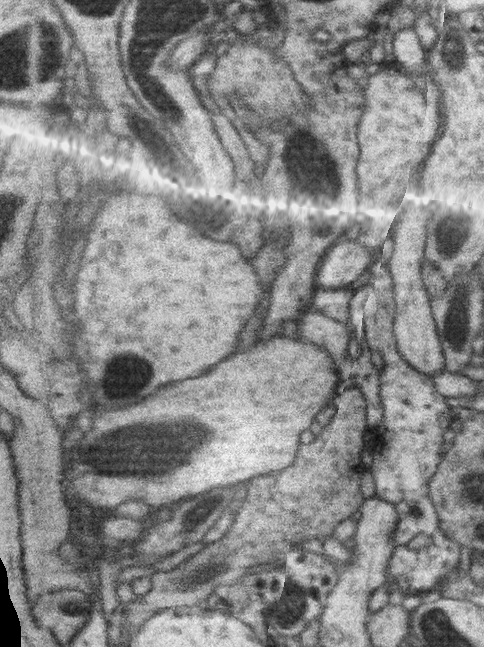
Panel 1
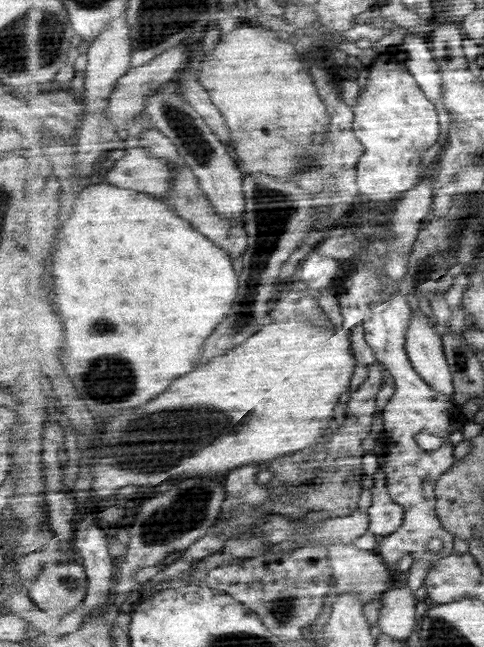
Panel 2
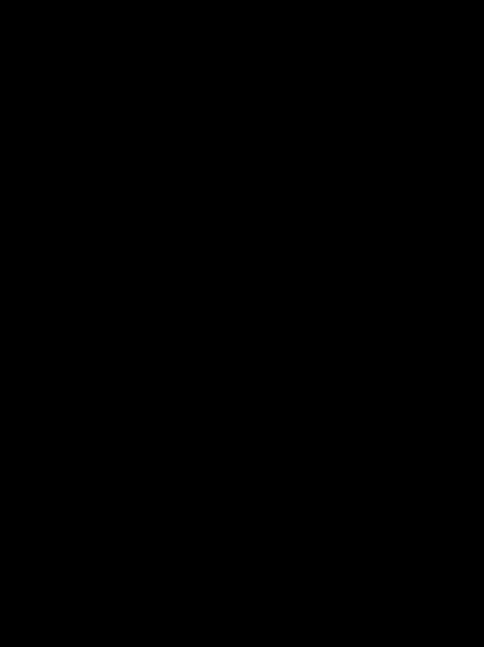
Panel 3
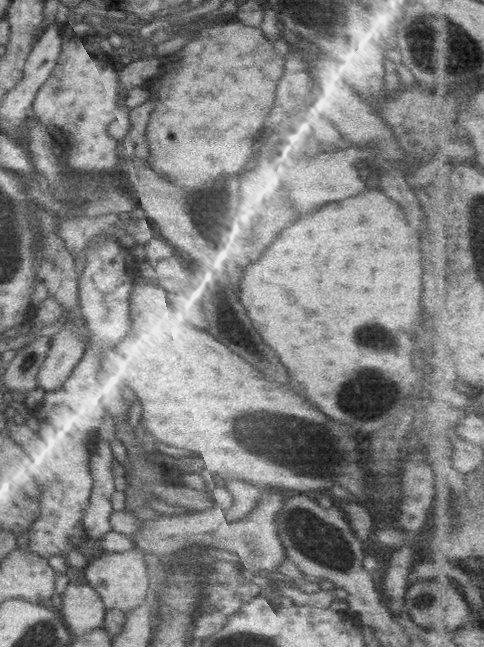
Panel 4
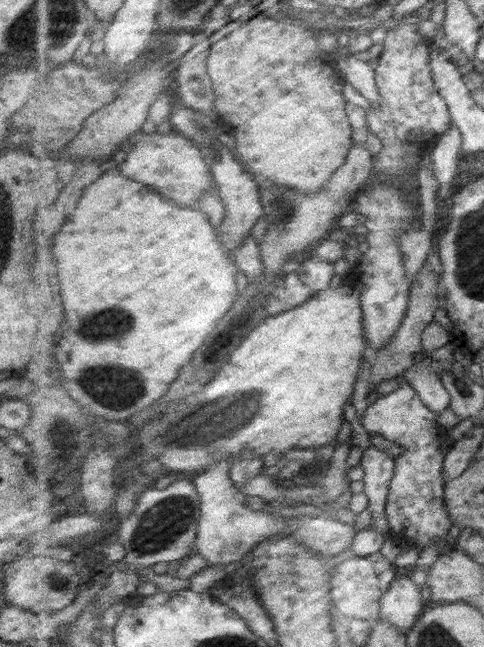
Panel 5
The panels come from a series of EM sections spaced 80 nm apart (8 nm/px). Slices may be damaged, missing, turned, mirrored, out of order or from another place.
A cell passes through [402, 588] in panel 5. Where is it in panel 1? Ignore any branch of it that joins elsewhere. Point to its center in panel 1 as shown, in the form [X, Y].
[388, 627]

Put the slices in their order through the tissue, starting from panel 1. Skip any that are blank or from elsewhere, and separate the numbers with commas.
1, 2, 4, 5

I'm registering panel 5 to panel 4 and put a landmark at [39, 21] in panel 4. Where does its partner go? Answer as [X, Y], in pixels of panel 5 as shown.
[445, 36]

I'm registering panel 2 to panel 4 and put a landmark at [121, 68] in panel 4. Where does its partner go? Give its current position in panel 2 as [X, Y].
[361, 70]

